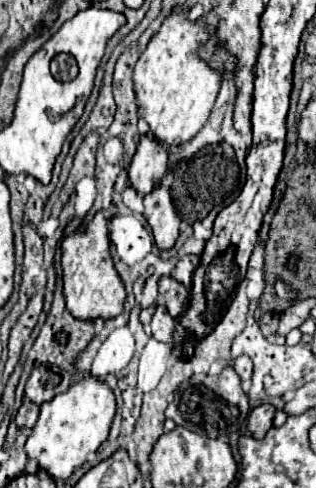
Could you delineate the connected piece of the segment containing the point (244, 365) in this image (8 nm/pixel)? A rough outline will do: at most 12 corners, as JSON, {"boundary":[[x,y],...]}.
{"boundary":[[249,356],[233,358],[233,370],[241,380],[253,374],[253,362]]}

